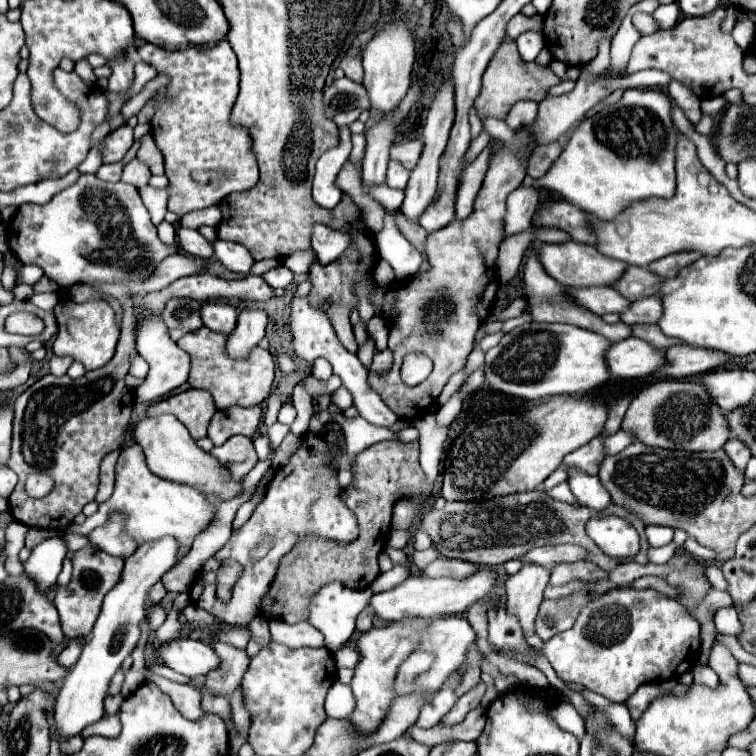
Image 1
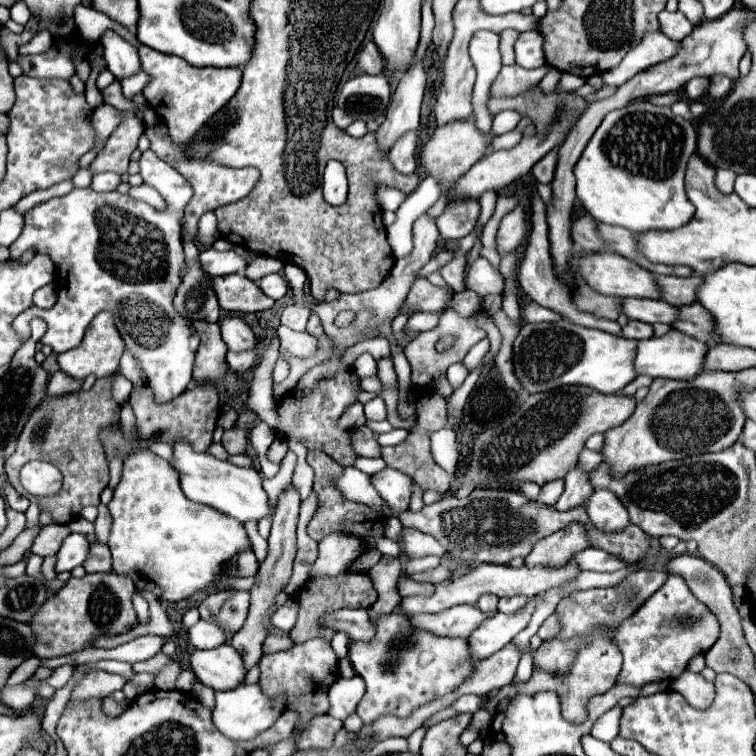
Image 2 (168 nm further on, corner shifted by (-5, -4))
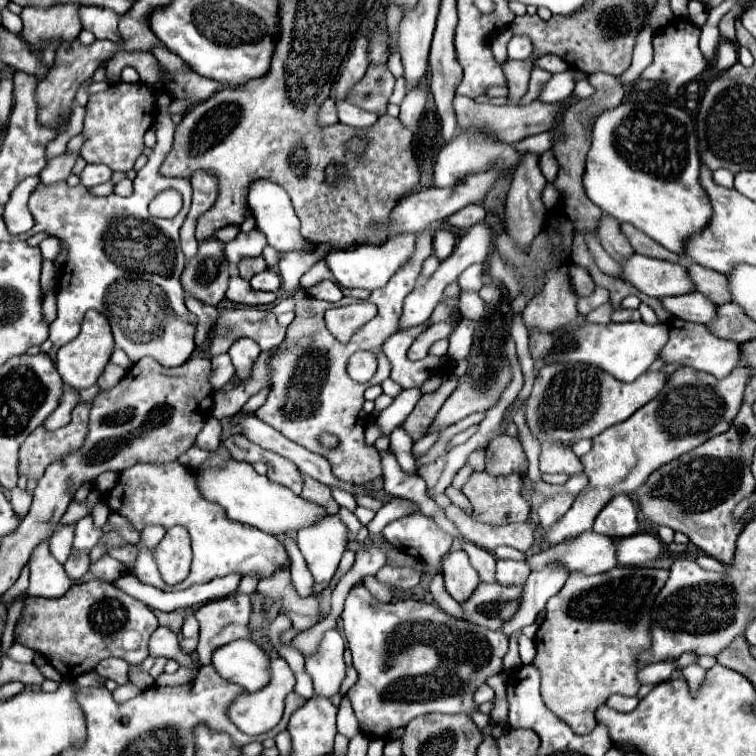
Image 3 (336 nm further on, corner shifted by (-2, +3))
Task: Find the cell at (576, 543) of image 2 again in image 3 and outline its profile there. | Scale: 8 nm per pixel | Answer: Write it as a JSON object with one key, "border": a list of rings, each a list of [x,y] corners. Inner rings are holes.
{"border":[[[736,366],[722,380],[706,372],[694,372],[692,368],[678,368],[674,374],[670,374],[664,388],[646,406],[642,406],[622,424],[608,428],[592,440],[592,450],[582,456],[584,472],[588,474],[590,482],[576,496],[572,508],[562,516],[562,520],[544,530],[544,544],[554,546],[568,536],[592,532],[594,516],[598,516],[602,504],[606,504],[610,496],[632,496],[646,482],[650,472],[682,456],[684,452],[698,448],[710,436],[726,432],[742,406],[748,380],[750,368],[746,366]]]}

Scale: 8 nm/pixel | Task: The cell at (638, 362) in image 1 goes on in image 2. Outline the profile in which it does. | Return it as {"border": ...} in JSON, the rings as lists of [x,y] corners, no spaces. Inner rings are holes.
{"border":[[[673,329],[663,335],[663,337],[651,337],[645,341],[639,341],[637,357],[635,357],[635,369],[639,375],[651,375],[655,377],[665,377],[665,379],[695,379],[703,371],[703,361],[707,355],[709,347],[689,335],[681,335],[681,331]]]}

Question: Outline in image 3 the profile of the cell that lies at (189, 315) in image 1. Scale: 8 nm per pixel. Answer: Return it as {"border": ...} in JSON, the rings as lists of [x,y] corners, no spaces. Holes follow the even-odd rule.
{"border":[[[206,240],[200,242],[198,254],[192,262],[186,262],[182,272],[182,288],[188,296],[218,306],[226,294],[226,284],[230,278],[230,266],[222,256],[222,242]]]}

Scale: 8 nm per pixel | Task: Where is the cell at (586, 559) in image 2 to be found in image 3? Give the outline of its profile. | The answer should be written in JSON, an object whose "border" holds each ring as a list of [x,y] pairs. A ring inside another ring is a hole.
{"border":[[[648,532],[616,540],[616,558],[620,566],[644,566],[660,556],[662,550],[664,544]]]}

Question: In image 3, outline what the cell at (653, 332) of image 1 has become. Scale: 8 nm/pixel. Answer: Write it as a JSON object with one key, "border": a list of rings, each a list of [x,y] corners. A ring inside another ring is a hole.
{"border":[[[616,310],[612,314],[612,322],[640,322],[640,312],[638,310]]]}

